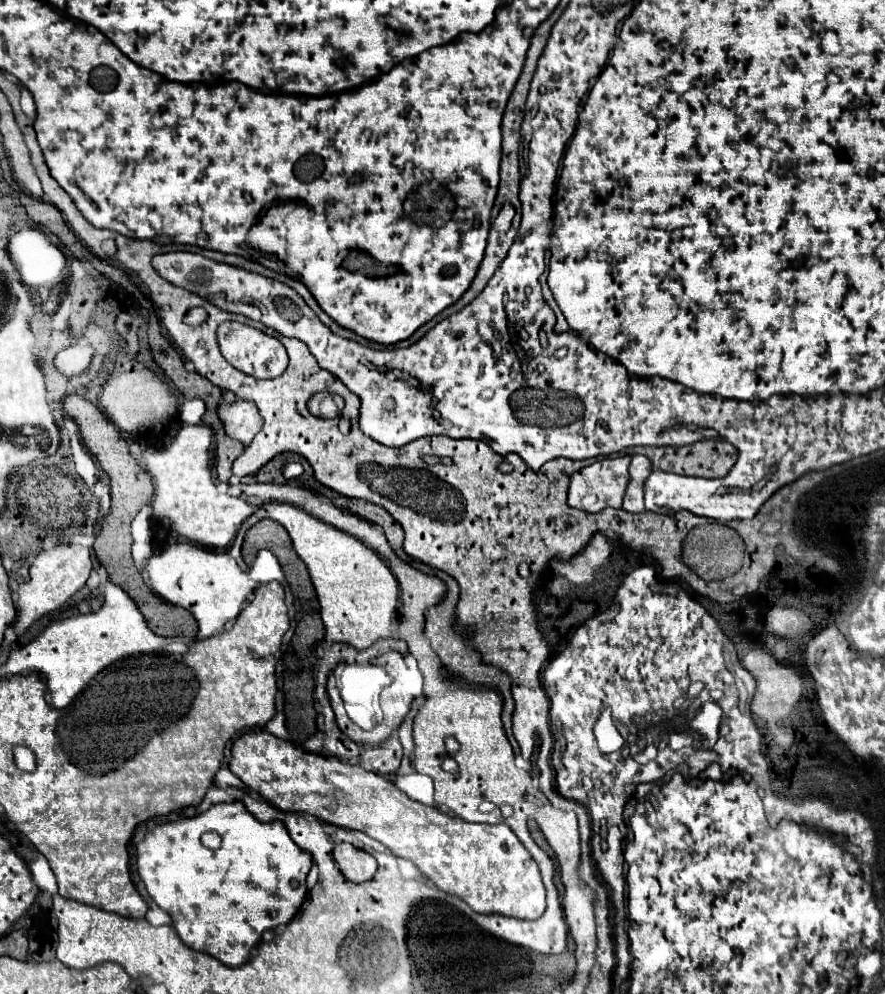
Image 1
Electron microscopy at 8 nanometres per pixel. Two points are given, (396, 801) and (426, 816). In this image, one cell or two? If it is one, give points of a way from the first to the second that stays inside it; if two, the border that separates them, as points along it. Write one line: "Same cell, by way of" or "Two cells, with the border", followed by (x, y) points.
Same cell, by way of (410, 817)

